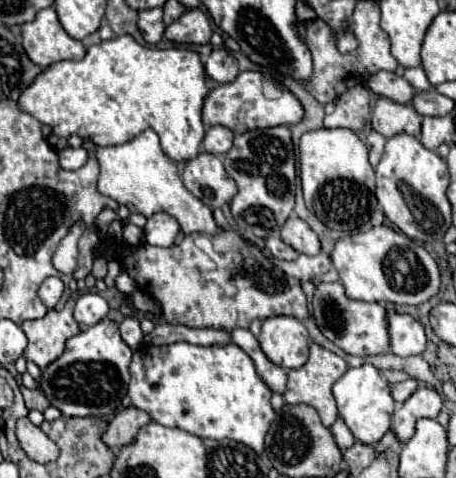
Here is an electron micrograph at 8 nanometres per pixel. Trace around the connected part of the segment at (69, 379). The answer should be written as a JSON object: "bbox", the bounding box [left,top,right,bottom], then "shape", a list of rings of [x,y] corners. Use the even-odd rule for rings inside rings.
{"bbox":[23,319,131,417],"shape":[[[103,319],[97,325],[87,327],[79,335],[67,339],[63,355],[41,371],[41,379],[33,379],[29,373],[23,373],[23,385],[27,389],[39,389],[45,393],[49,403],[65,417],[107,417],[121,409],[121,401],[127,395],[129,363],[131,349],[121,339],[117,323]]]}

